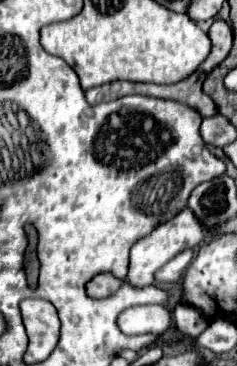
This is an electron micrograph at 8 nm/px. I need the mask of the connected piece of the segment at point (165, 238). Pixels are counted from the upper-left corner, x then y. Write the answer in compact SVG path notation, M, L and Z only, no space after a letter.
M182 208L170 222L160 224L152 234L144 236L142 240L138 240L132 246L132 250L130 250L130 272L128 272L126 280L130 284L134 284L134 286L148 286L148 284L152 284L156 270L160 270L168 260L172 260L182 250L200 246L206 240L208 234L212 234L212 232L202 222L196 222L196 214L192 214L190 208Z

